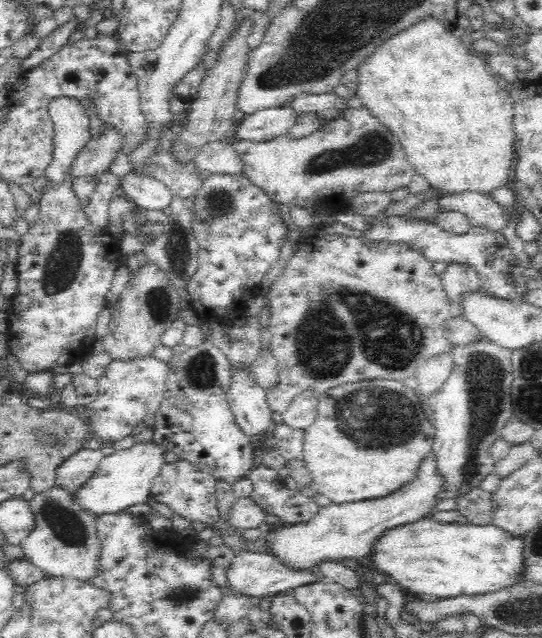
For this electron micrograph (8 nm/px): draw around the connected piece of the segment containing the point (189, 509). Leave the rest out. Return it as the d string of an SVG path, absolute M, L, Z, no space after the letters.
M176 459L166 463L152 483L150 497L162 502L189 522L202 522L217 530L220 522L216 502L216 477L210 476L192 466L190 462Z

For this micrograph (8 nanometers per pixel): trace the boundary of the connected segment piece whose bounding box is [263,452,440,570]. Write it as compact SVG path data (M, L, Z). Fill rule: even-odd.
M432 452L420 463L416 478L411 483L400 487L398 491L383 499L363 500L359 503L334 504L319 507L314 518L308 522L282 527L264 534L268 541L269 553L284 561L284 565L291 565L292 569L310 569L325 561L340 561L353 563L355 560L366 560L373 551L373 546L380 540L383 534L392 527L404 526L417 520L426 518L437 505L437 495L440 493L440 479L436 476L436 463L432 462Z

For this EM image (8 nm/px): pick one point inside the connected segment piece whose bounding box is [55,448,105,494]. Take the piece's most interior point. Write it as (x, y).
(74, 471)

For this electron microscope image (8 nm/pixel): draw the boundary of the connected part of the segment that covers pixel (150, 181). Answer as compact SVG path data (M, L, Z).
M130 172L121 179L121 185L129 198L144 210L167 211L173 203L173 192L154 177L141 177Z

